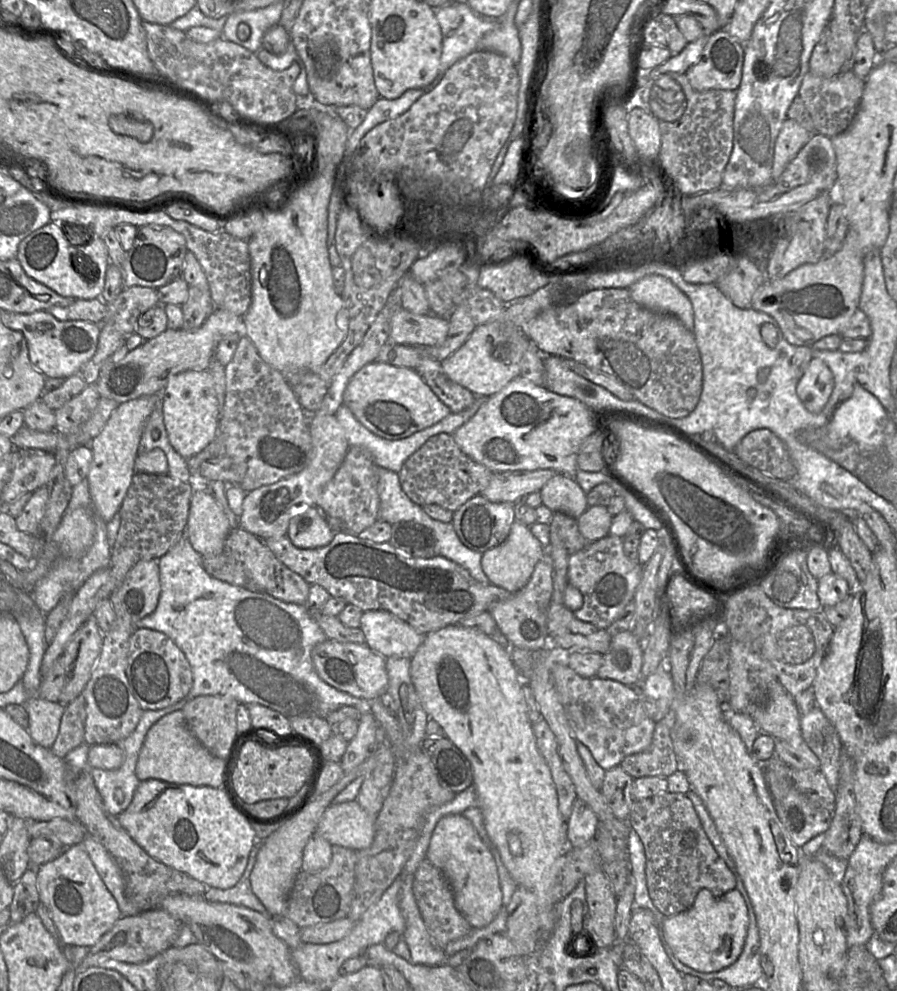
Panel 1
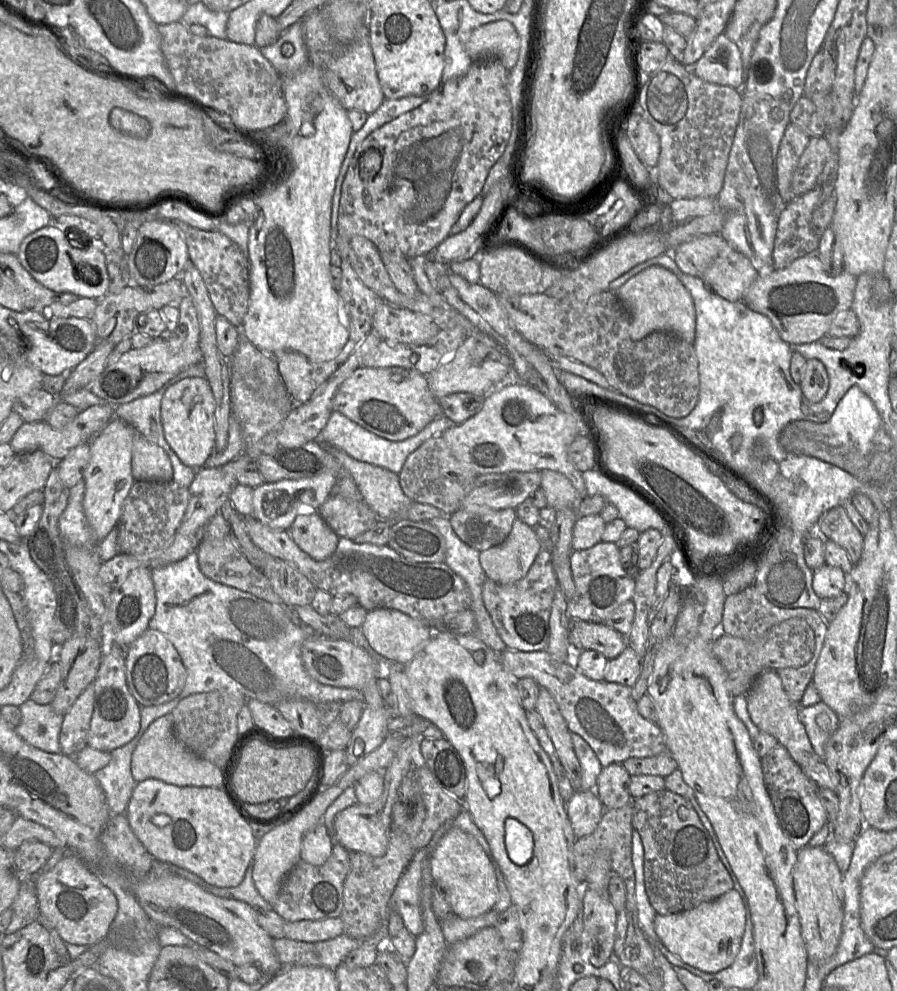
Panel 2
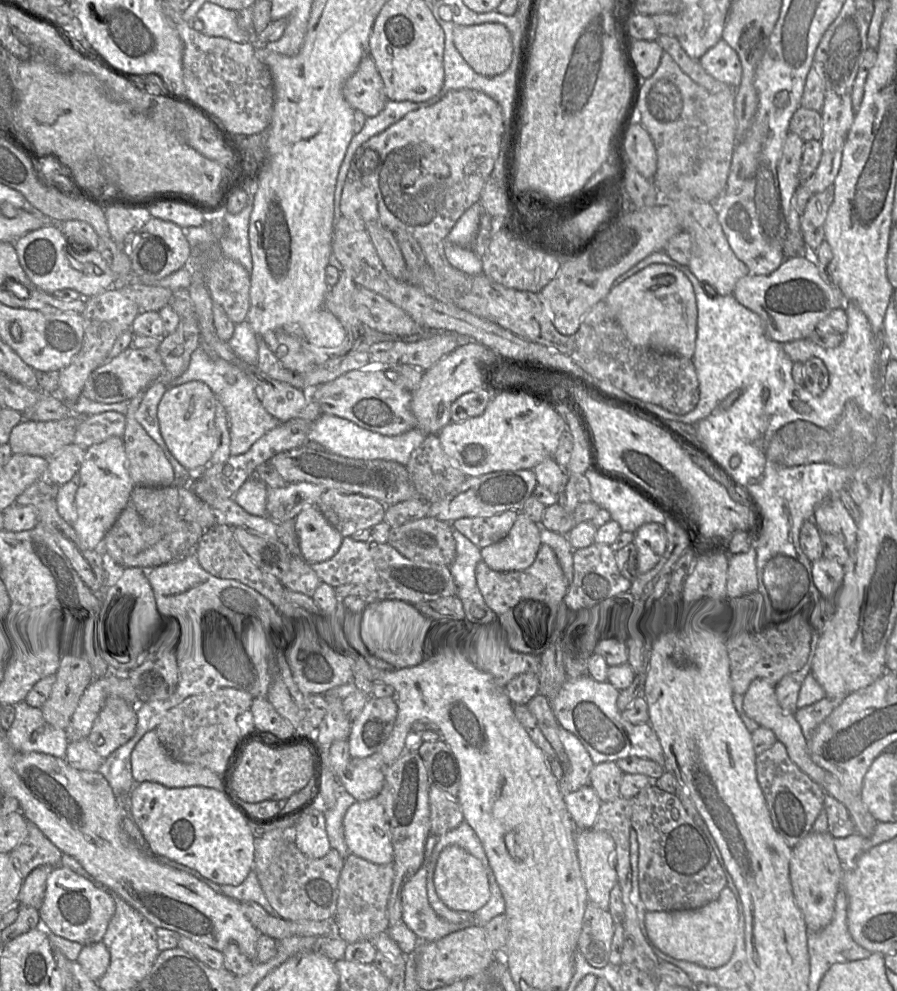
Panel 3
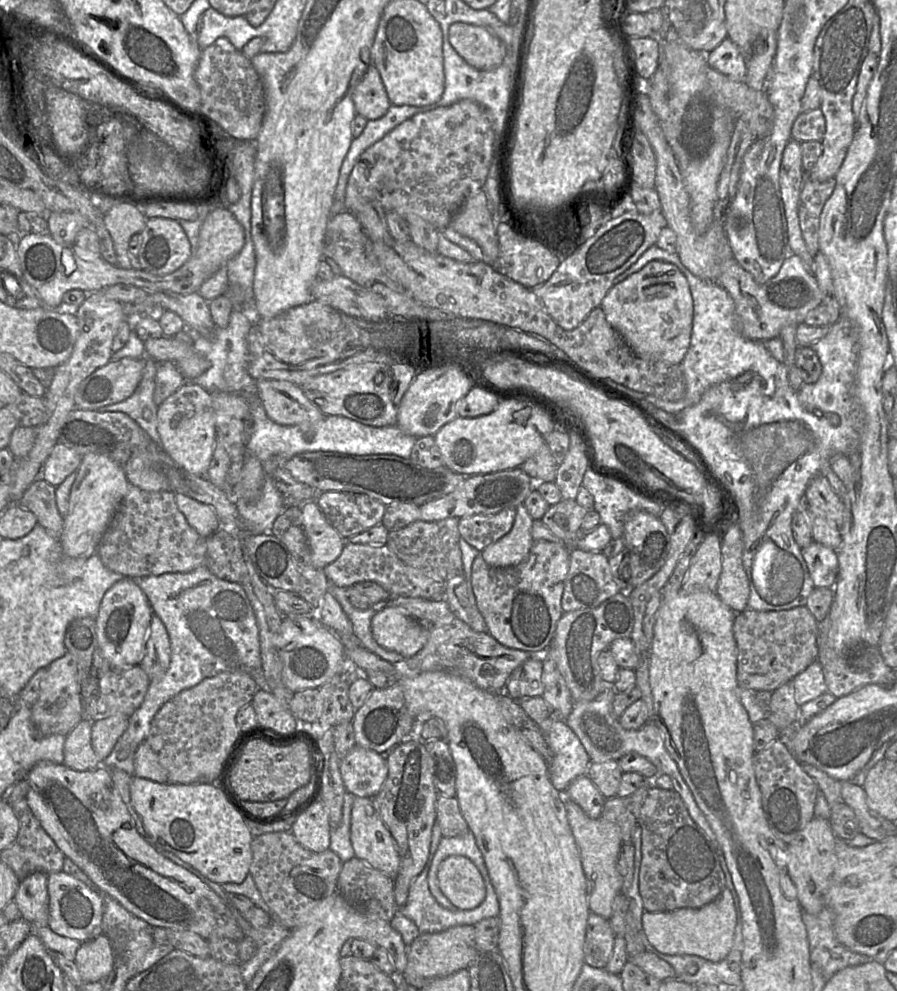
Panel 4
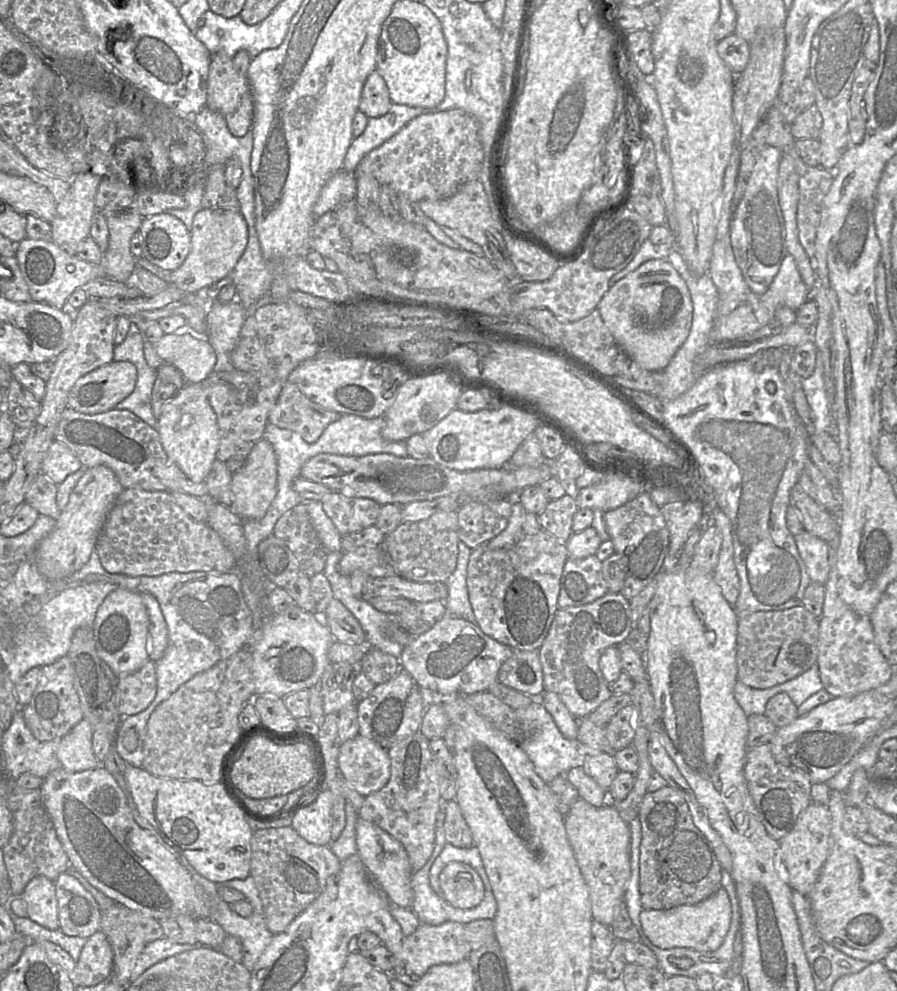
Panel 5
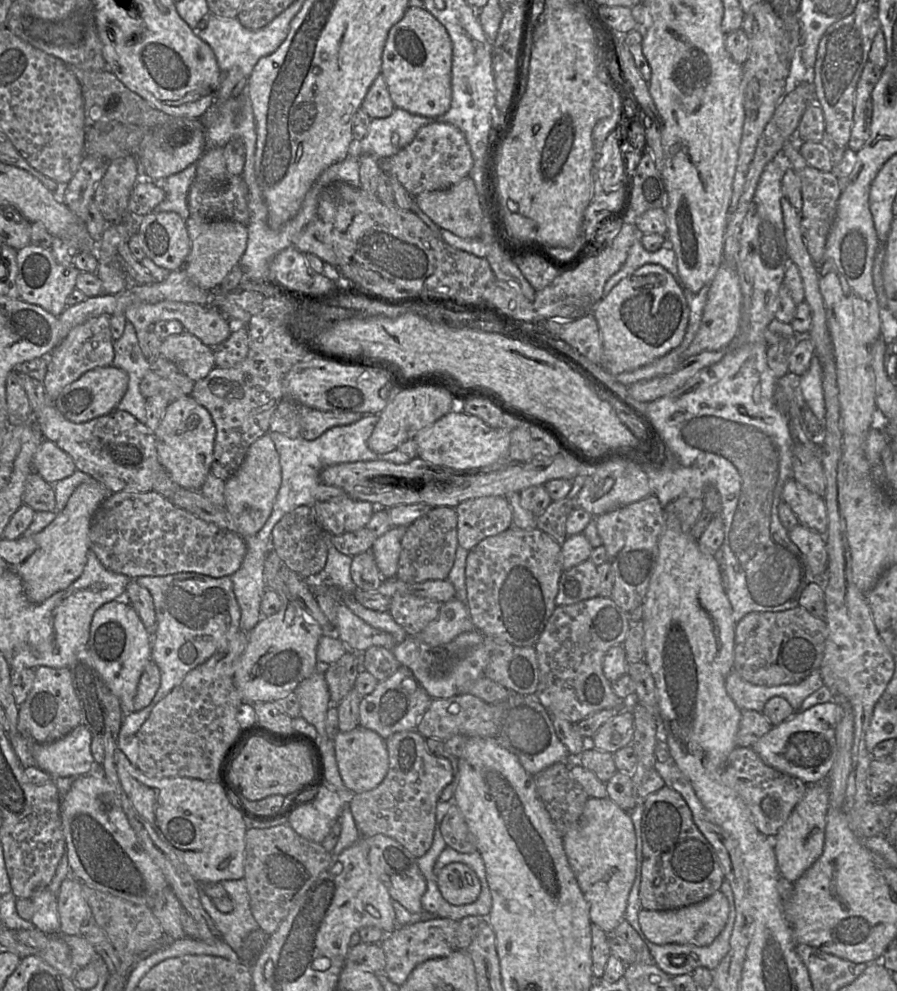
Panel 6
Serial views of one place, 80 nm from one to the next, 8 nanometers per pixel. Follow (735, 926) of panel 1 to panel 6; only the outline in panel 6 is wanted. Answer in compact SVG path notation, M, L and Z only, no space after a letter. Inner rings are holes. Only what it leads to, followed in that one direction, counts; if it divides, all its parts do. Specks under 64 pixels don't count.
M721 890L706 899L675 910L641 909L638 915L640 927L647 939L655 944L668 943L706 946L720 934L729 916L729 902Z

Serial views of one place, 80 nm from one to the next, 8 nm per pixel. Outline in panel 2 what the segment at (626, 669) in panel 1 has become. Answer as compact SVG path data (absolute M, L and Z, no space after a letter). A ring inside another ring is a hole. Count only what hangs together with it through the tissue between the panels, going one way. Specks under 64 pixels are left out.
M629 646L616 658L608 661L604 681L633 687L641 671L642 659Z

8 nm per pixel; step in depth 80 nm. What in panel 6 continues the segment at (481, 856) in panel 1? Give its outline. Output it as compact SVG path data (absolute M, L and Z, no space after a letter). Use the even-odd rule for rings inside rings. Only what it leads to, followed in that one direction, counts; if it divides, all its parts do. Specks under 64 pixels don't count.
M460 862L449 863L439 871L437 886L443 898L455 906L475 902L481 891L475 872Z

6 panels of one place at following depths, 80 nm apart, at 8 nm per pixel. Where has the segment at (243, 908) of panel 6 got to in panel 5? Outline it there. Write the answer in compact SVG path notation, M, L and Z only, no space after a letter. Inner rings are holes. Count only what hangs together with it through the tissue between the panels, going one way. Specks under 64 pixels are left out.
M251 875L244 880L232 879L225 882L223 885L241 892L245 900L252 906L252 914L248 917L242 917L230 909L230 903L223 901L220 896L211 898L211 917L228 936L238 938L242 944L243 957L241 963L251 972L259 957L269 945L273 938L273 934L269 931L266 925L264 910L259 892L256 887L255 881Z

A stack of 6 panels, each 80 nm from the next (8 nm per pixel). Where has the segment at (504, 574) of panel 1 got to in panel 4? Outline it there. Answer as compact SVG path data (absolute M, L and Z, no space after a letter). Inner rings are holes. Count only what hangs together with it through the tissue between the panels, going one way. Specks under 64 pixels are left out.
M524 503L516 508L516 517L511 530L498 541L481 551L484 561L492 567L515 566L524 561L533 546L533 519Z

